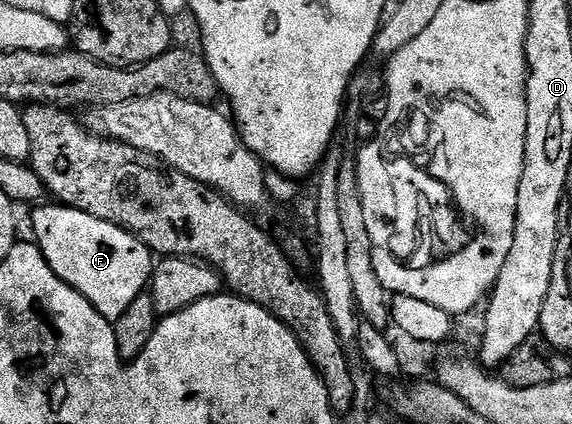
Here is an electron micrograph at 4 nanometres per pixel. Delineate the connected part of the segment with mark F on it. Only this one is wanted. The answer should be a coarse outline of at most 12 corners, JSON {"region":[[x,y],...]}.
{"region":[[61,203],[30,217],[48,267],[116,322],[155,254]]}

